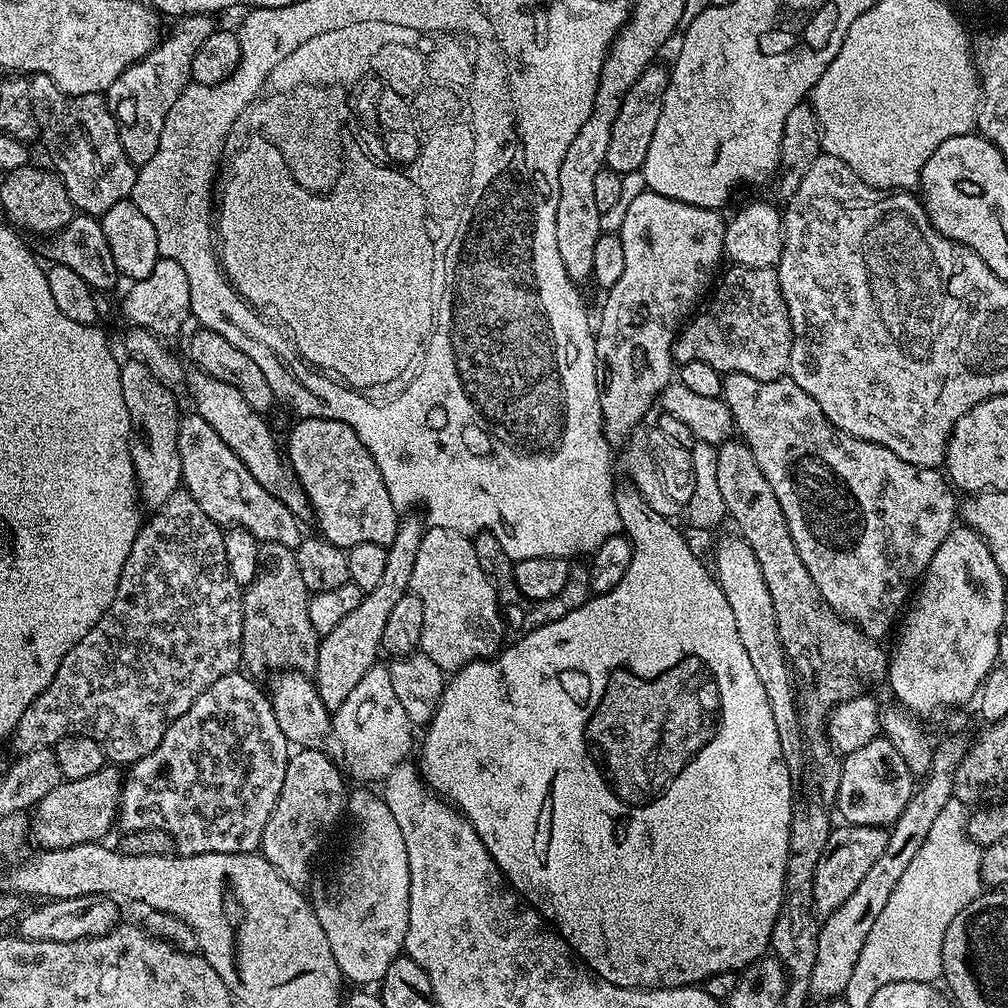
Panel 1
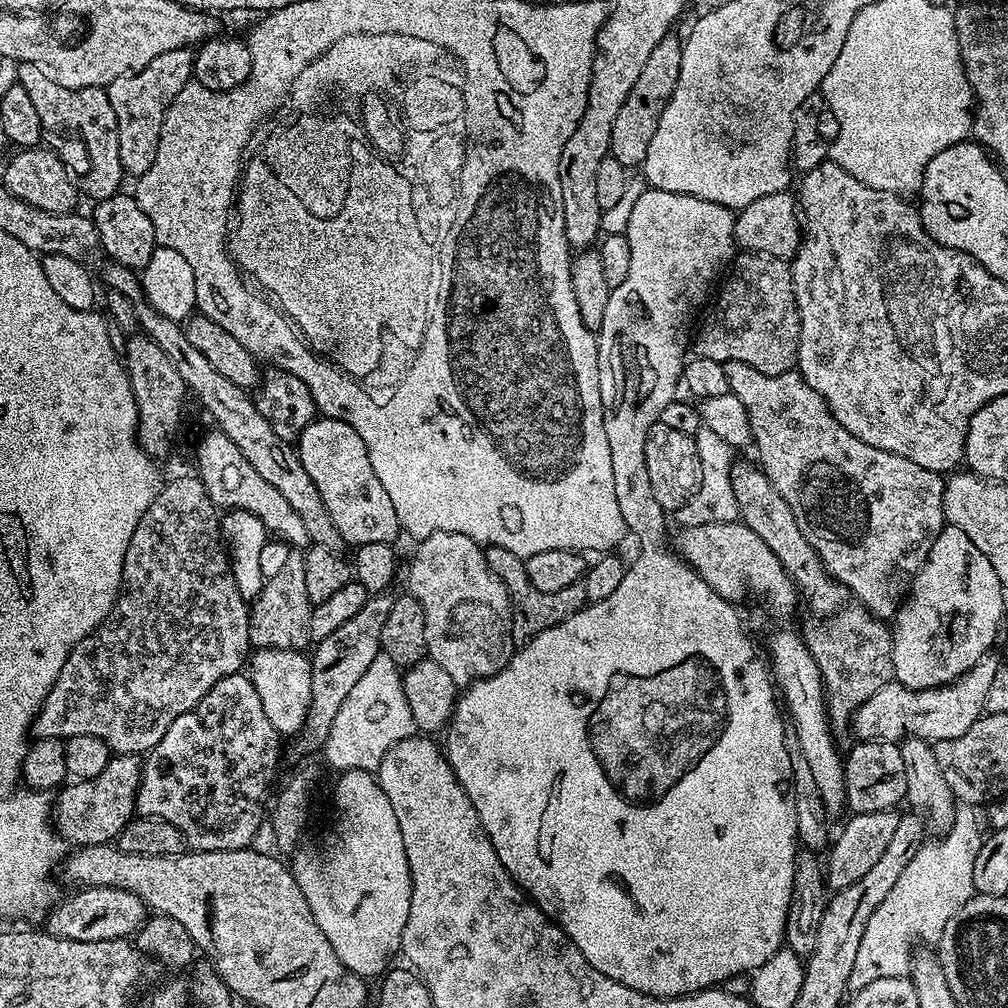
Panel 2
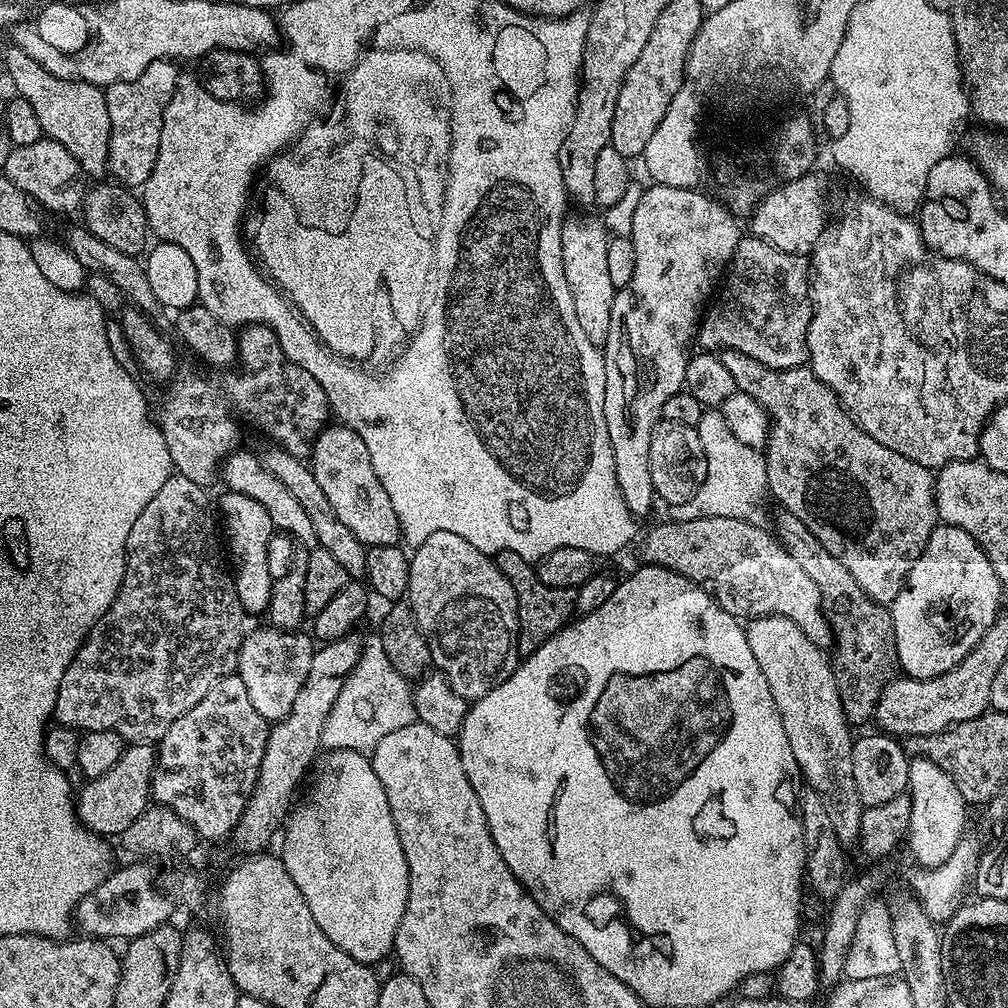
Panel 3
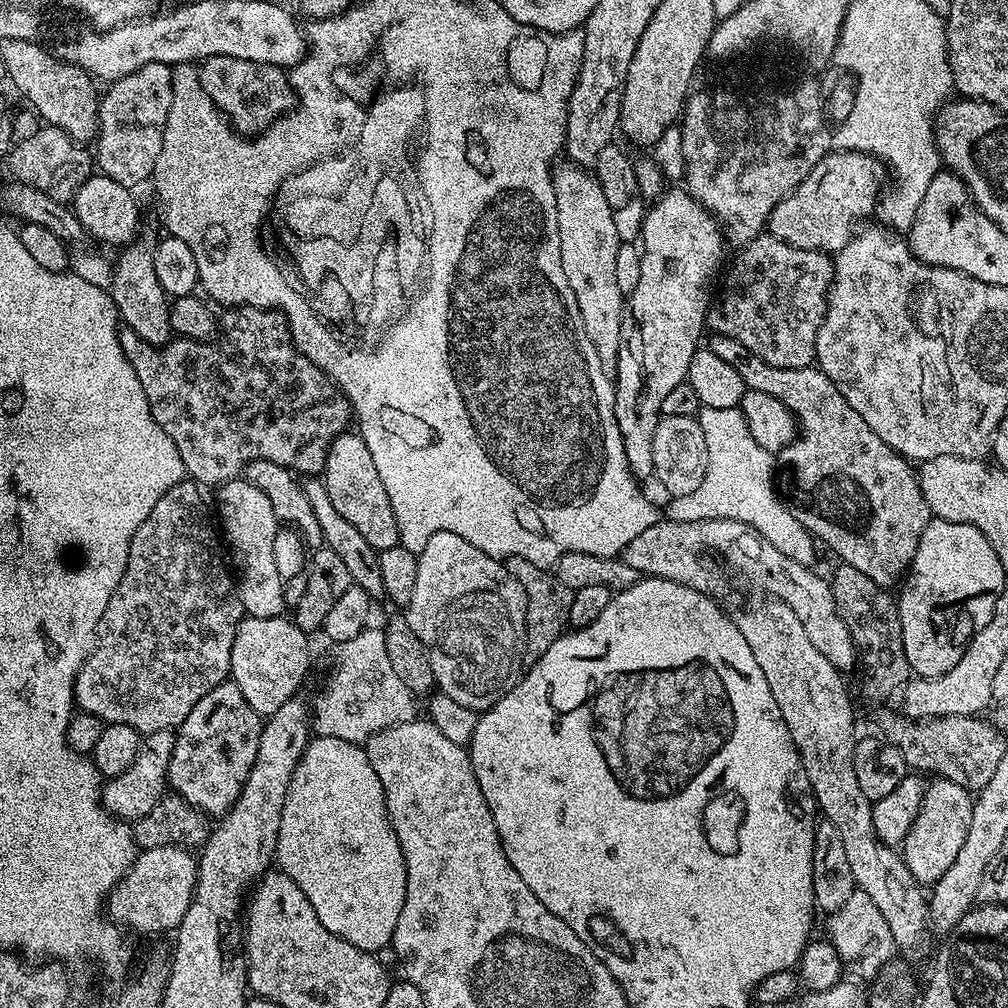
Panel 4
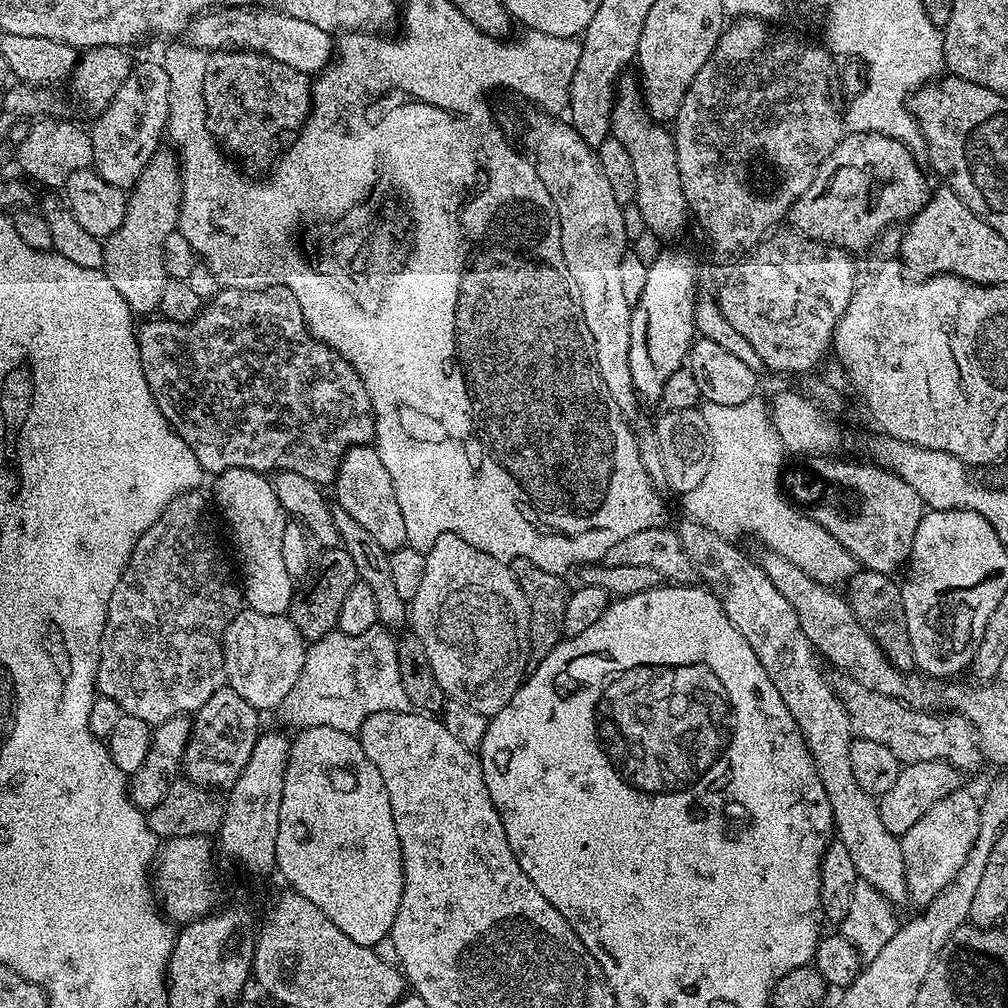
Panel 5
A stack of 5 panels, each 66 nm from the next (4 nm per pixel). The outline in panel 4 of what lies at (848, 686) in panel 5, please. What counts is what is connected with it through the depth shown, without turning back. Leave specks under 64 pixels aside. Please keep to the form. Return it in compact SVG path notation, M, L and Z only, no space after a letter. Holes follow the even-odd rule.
M899 711L888 712L880 720L880 728L883 739L892 744L902 754L905 764L909 769L917 773L936 772L937 777L954 782L958 786L968 789L975 794L980 791L990 778L994 778L994 770L998 767L998 762L1002 762L1002 754L1006 750L1005 733L996 727L995 723L988 724L979 715L975 716L939 716L933 720L911 720L908 716Z

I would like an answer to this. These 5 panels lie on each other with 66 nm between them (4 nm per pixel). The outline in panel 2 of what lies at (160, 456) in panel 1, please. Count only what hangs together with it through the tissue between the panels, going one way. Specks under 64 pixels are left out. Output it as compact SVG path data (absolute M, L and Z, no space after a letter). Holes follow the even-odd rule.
M143 334L132 335L127 337L122 349L122 363L132 391L134 434L147 456L161 458L160 456L166 455L171 450L172 439L180 428L180 415L184 412L186 389L182 382L182 374L174 370L174 362L170 362L170 358L166 358L166 354L158 350L155 342Z

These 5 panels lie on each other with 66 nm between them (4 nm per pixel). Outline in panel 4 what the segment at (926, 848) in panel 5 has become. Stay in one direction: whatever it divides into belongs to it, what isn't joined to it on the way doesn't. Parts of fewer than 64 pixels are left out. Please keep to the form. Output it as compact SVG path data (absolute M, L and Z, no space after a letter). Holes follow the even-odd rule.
M936 778L933 781L933 784L929 783L924 789L920 813L914 818L902 845L902 855L906 866L921 886L935 884L942 878L942 874L946 874L946 870L950 870L950 866L954 866L954 858L958 858L958 850L962 850L962 842L966 842L966 830L970 830L970 814L974 799L973 793L954 782L943 778Z

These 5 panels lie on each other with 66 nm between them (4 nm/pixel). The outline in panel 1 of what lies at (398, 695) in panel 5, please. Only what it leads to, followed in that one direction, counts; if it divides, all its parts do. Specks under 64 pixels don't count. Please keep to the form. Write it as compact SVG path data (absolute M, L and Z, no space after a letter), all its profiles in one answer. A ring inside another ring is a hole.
M374 666L367 672L362 682L350 690L350 698L342 702L331 722L331 735L335 743L340 743L349 770L364 780L383 781L405 761L407 756L404 755L412 744L414 725L406 718L406 709L398 703L390 674L384 666Z

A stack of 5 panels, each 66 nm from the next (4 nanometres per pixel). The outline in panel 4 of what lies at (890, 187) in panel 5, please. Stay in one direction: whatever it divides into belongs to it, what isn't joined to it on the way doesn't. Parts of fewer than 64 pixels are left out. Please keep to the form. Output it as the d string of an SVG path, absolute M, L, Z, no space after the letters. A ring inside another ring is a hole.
M829 151L827 156L810 170L810 174L786 198L774 206L766 228L795 248L807 252L835 254L852 240L856 220L873 215L872 167L878 164L877 157L866 152Z

